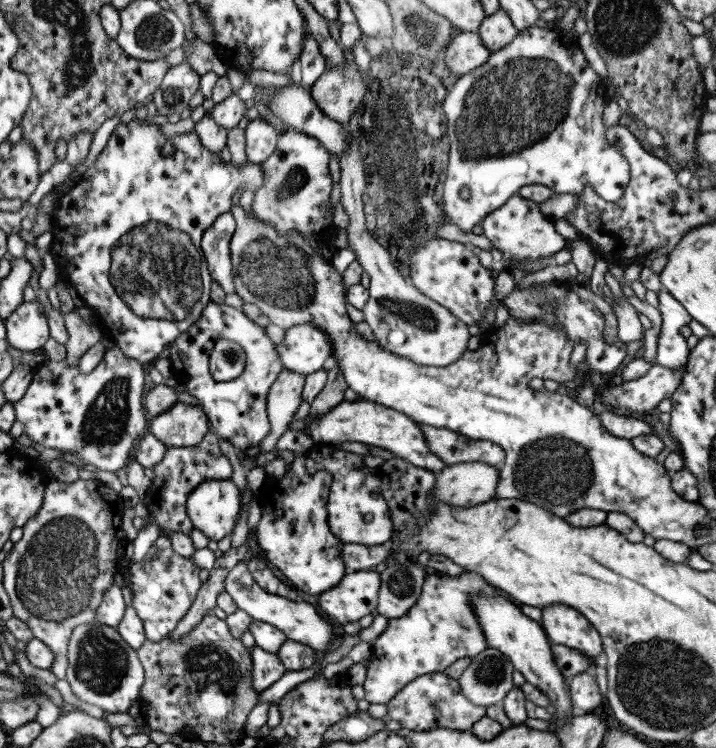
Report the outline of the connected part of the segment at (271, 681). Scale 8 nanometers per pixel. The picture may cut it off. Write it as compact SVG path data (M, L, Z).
M258 646L250 649L252 662L251 682L255 693L262 693L263 690L277 684L278 678L286 671L281 661L269 652L265 652Z

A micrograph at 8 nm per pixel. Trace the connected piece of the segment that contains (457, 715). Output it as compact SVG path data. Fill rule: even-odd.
M433 672L414 678L398 694L386 703L385 717L399 722L400 728L415 731L427 731L435 728L469 731L477 718L483 717L486 707L476 707L459 693L459 682L442 672Z

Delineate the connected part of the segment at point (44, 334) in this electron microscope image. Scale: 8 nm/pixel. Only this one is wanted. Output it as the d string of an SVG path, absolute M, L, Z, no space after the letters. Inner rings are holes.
M37 299L22 301L4 318L3 323L9 346L17 350L41 350L41 346L49 337L44 306Z

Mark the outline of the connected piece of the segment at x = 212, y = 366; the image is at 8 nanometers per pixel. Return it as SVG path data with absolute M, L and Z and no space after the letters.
M217 339L208 358L208 371L215 382L237 378L244 369L244 352L231 340Z

